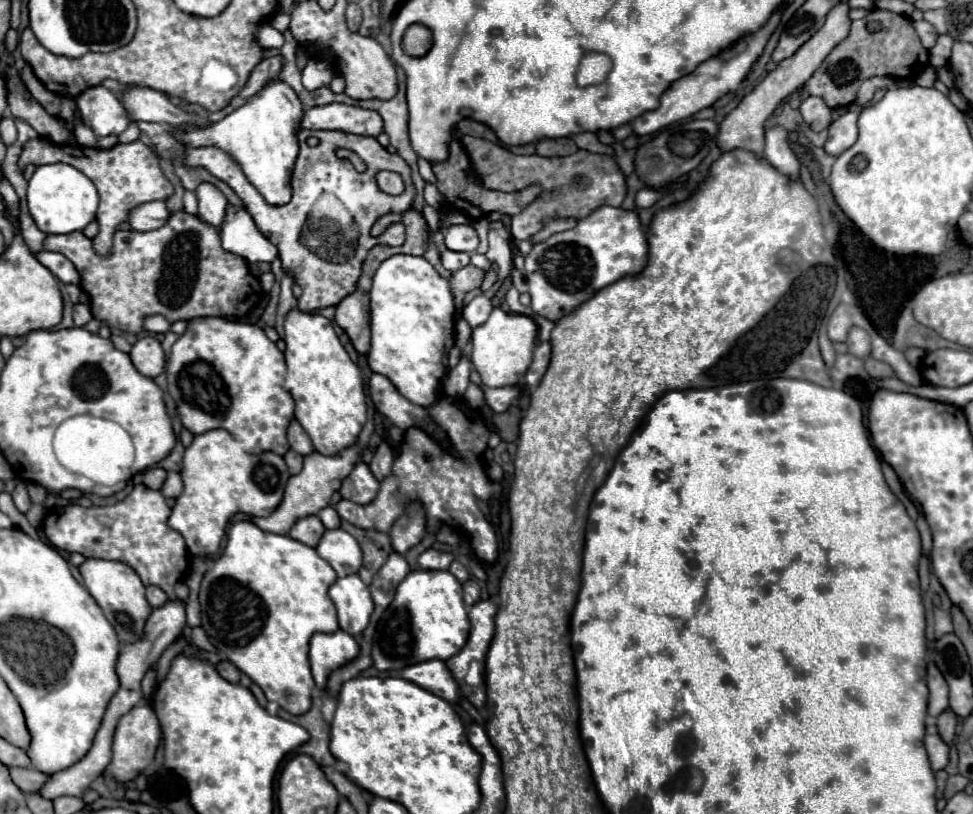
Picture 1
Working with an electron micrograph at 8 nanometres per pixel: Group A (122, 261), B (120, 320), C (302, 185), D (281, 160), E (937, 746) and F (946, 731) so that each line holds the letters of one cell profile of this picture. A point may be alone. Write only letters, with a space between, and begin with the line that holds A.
A B
C
D
E
F

